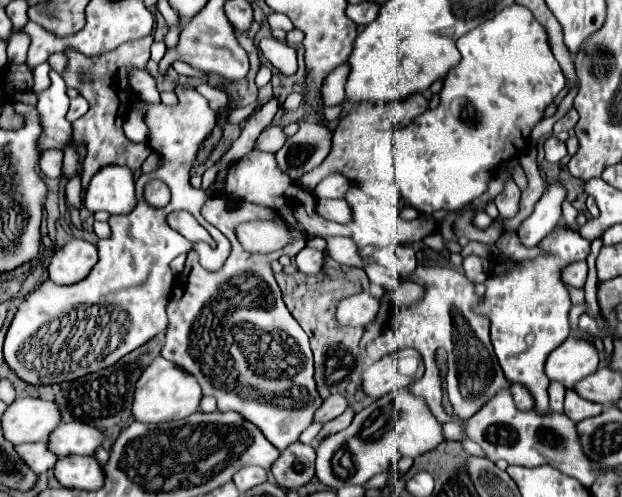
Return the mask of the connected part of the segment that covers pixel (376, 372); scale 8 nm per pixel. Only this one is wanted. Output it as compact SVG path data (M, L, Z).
M386 355L380 361L372 363L364 375L364 393L372 397L384 397L392 391L404 389L410 383L414 383L414 377L406 377L398 371L398 361L396 355Z

